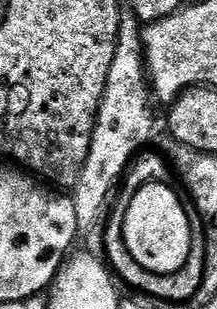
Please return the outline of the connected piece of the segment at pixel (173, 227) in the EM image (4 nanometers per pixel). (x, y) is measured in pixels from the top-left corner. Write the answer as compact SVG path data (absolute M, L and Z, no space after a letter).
M145 183L135 196L127 200L128 208L122 211L126 249L130 251L134 261L138 261L142 269L149 270L152 274L162 274L167 277L186 265L186 259L190 257L191 245L191 227L187 219L188 207L185 200L183 198L180 200L171 189L172 187L167 183Z

